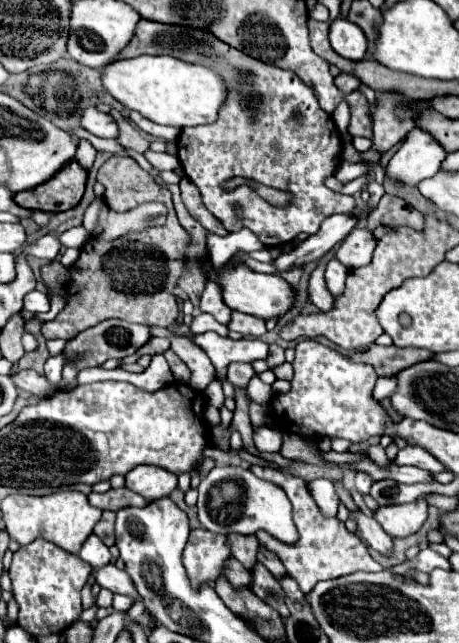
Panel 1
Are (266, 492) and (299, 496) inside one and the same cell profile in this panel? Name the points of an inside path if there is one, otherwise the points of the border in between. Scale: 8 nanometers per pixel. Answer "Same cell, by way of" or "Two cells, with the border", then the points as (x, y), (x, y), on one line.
Two cells, with the border (250, 469), (259, 479), (270, 481), (285, 491), (289, 501), (292, 503), (292, 518), (297, 526), (298, 536)

